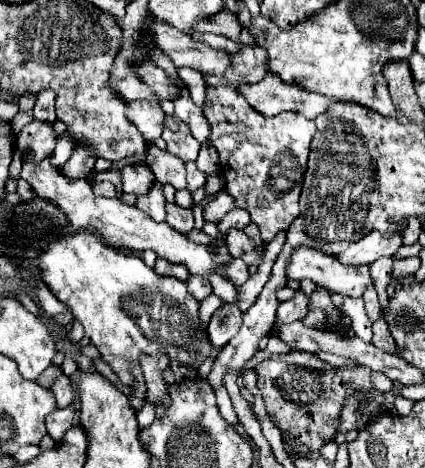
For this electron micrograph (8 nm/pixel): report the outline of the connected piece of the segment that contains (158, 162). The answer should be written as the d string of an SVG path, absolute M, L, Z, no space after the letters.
M149 144L145 164L161 184L185 188L185 162L177 156L171 156L167 150L159 150L155 144Z

